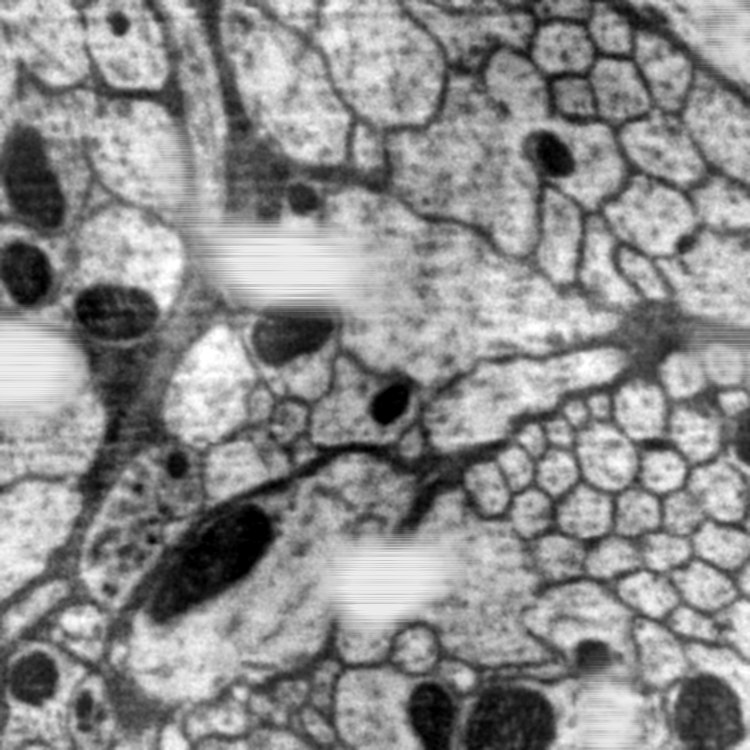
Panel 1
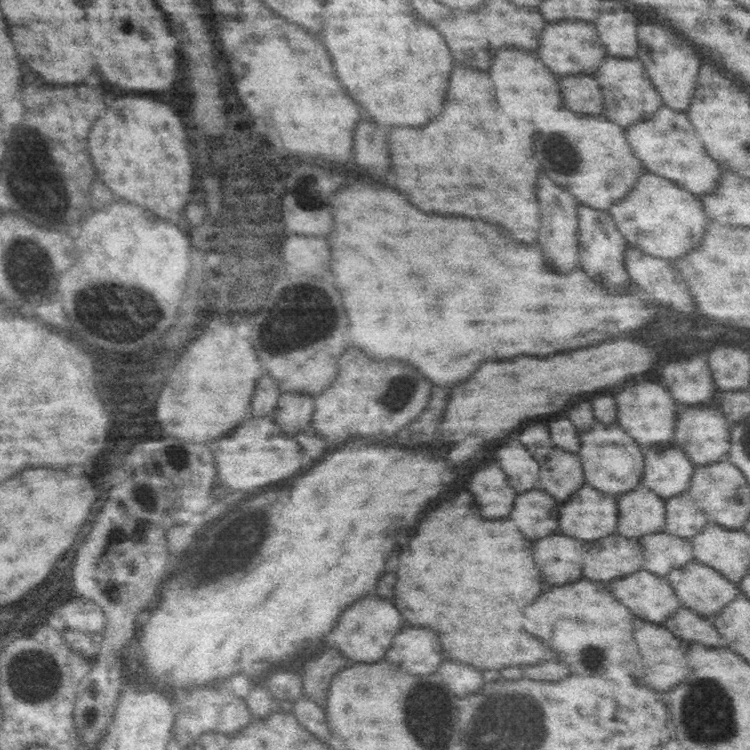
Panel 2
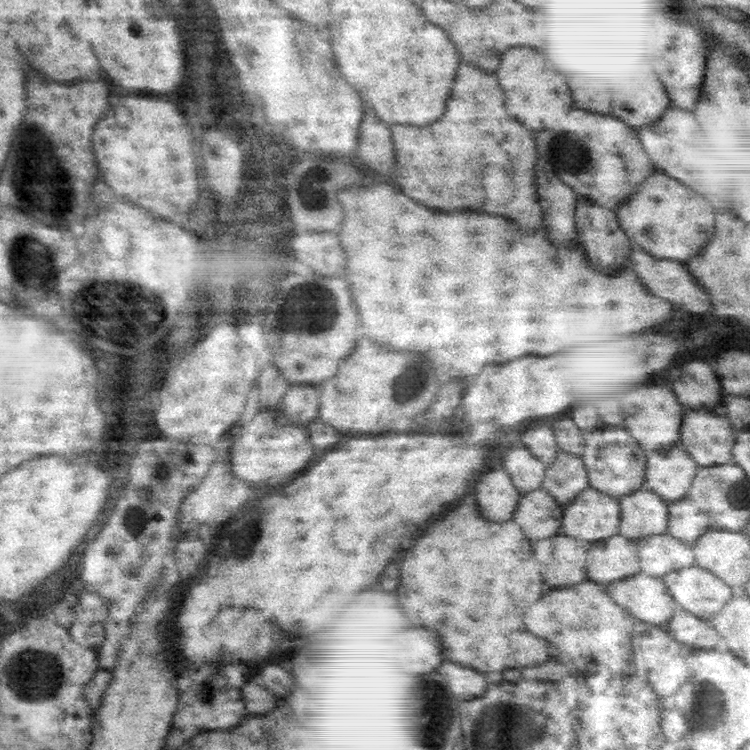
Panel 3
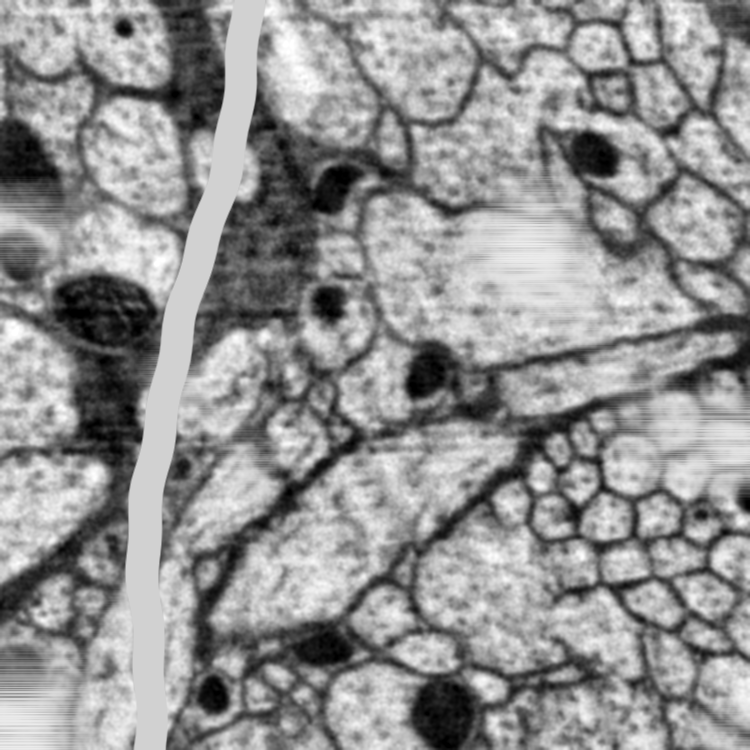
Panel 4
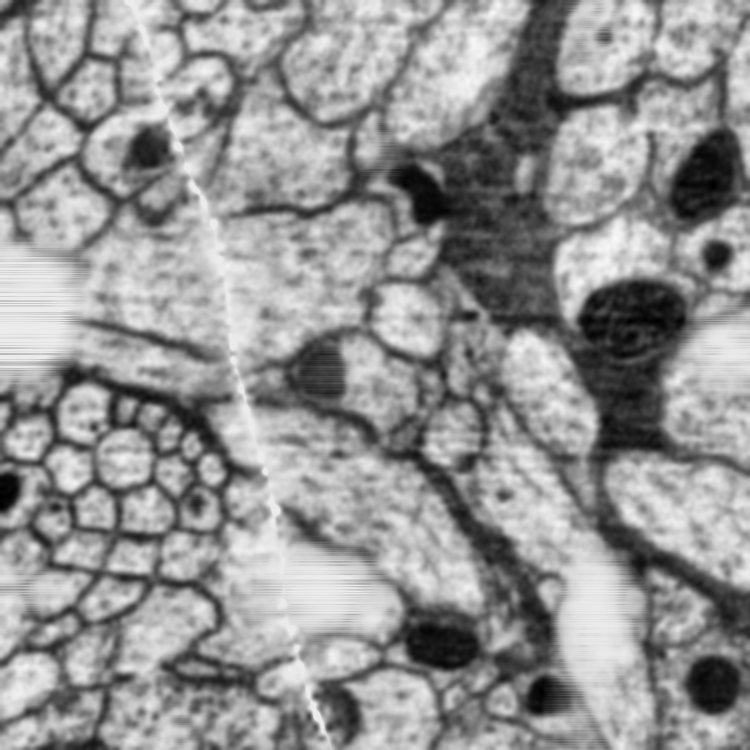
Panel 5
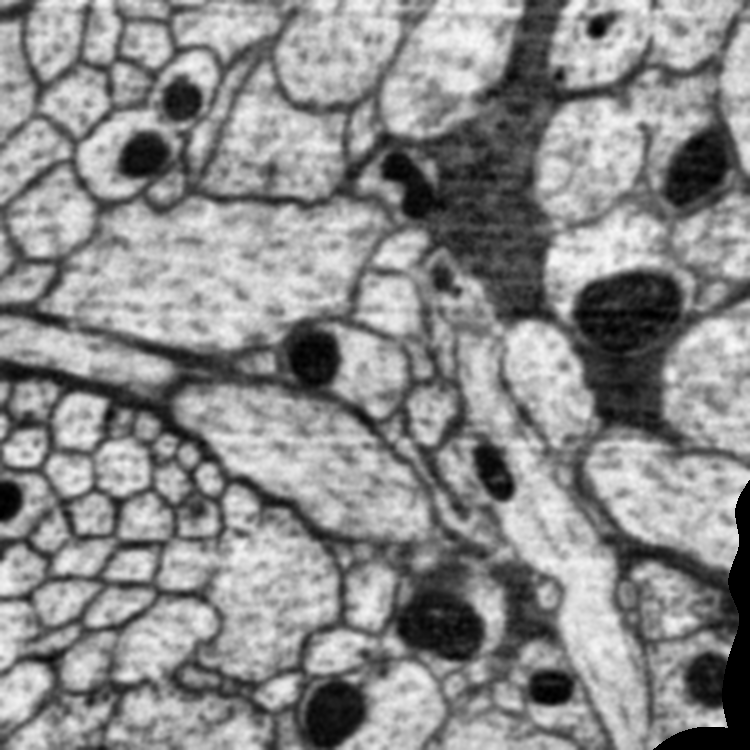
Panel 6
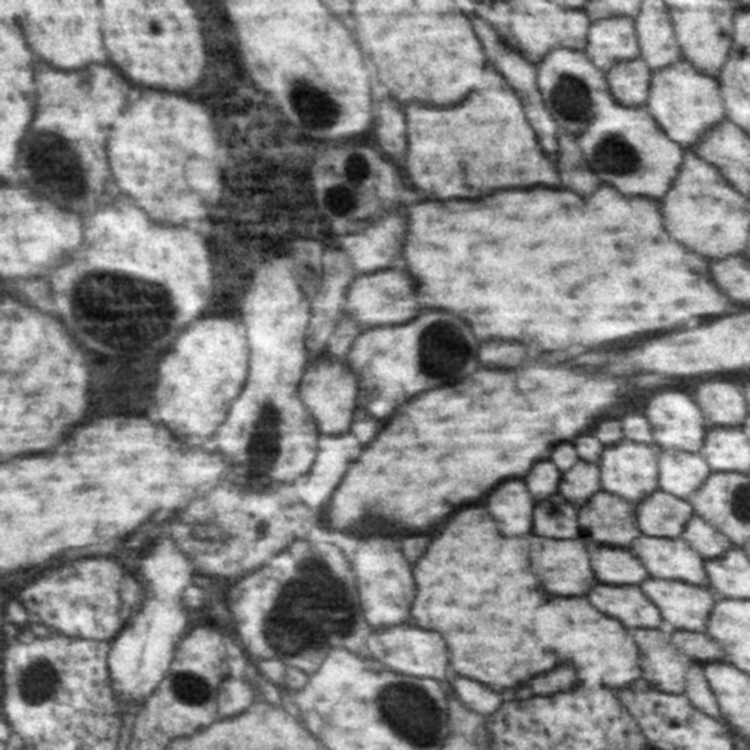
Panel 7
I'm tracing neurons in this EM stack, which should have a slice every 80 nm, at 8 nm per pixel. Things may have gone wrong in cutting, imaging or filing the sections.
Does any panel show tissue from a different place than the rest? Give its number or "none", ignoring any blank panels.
none

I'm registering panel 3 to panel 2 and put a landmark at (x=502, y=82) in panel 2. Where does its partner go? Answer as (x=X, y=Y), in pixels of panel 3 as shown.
(x=502, y=82)

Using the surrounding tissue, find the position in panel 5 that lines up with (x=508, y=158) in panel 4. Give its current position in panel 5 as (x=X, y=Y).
(x=255, y=164)

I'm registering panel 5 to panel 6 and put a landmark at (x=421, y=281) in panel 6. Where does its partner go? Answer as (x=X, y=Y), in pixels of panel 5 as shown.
(x=423, y=288)

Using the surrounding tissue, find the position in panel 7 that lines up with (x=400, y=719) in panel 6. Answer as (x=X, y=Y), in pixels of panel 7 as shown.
(x=349, y=719)

